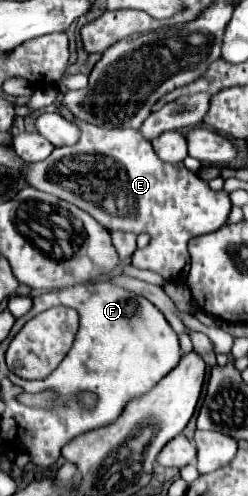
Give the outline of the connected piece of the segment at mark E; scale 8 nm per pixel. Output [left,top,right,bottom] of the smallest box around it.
[24,118,232,282]

